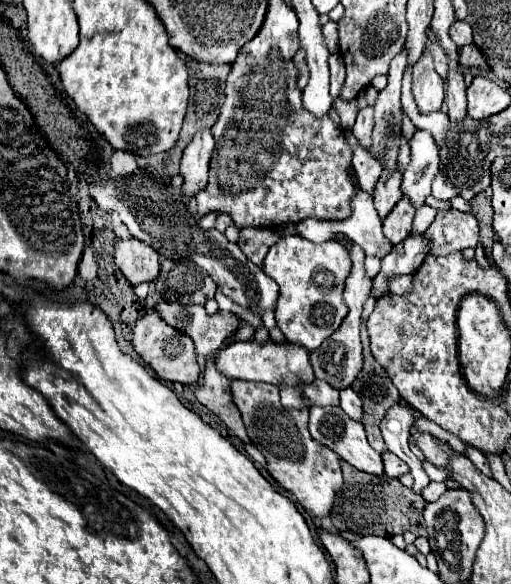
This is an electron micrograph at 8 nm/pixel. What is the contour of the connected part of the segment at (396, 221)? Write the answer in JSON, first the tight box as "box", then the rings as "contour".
{"box":[383,197,415,245],"contour":[[[403,197],[393,207],[393,211],[383,219],[383,235],[391,241],[391,245],[401,243],[411,233],[413,215],[415,215],[415,207],[411,207],[409,199]]]}

